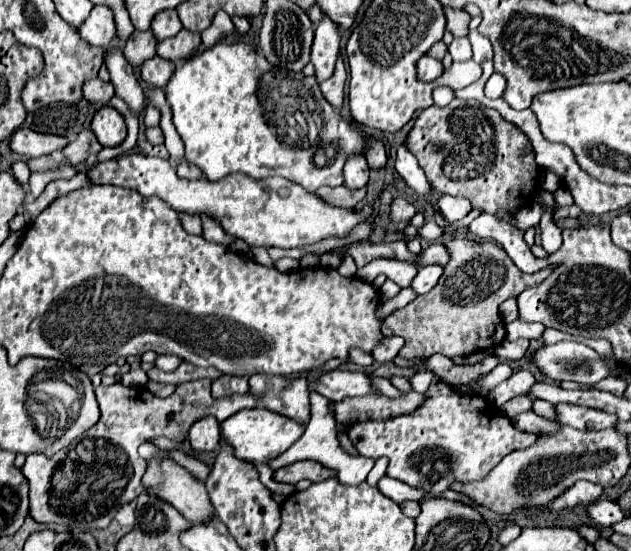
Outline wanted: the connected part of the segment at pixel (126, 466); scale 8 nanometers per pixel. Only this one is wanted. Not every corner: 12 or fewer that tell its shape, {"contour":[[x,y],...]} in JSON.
{"contour":[[209,380],[167,398],[95,388],[99,422],[27,456],[29,516],[107,528],[141,492],[151,436],[187,440],[203,416],[255,408]]}

